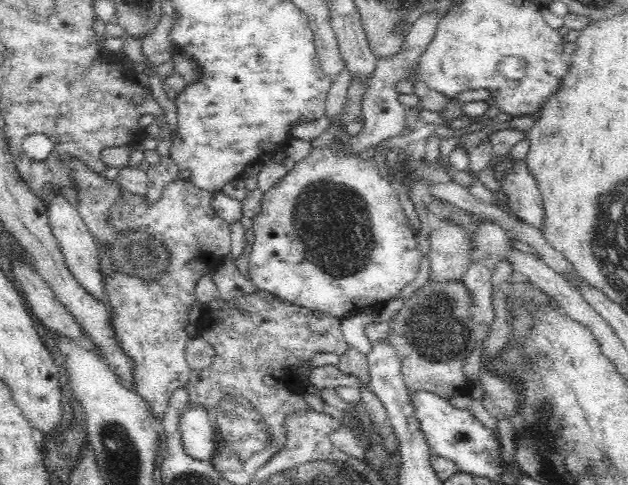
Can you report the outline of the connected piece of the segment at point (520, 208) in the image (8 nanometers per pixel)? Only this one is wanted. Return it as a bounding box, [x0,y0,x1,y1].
[501,160,544,227]

